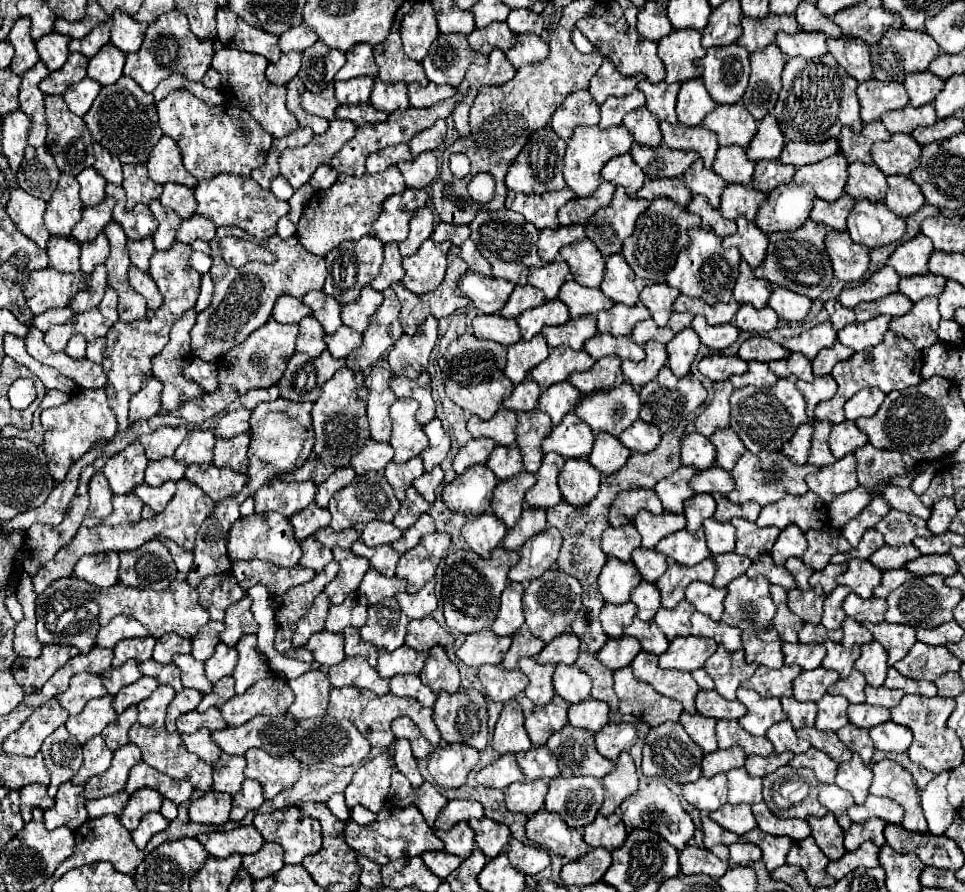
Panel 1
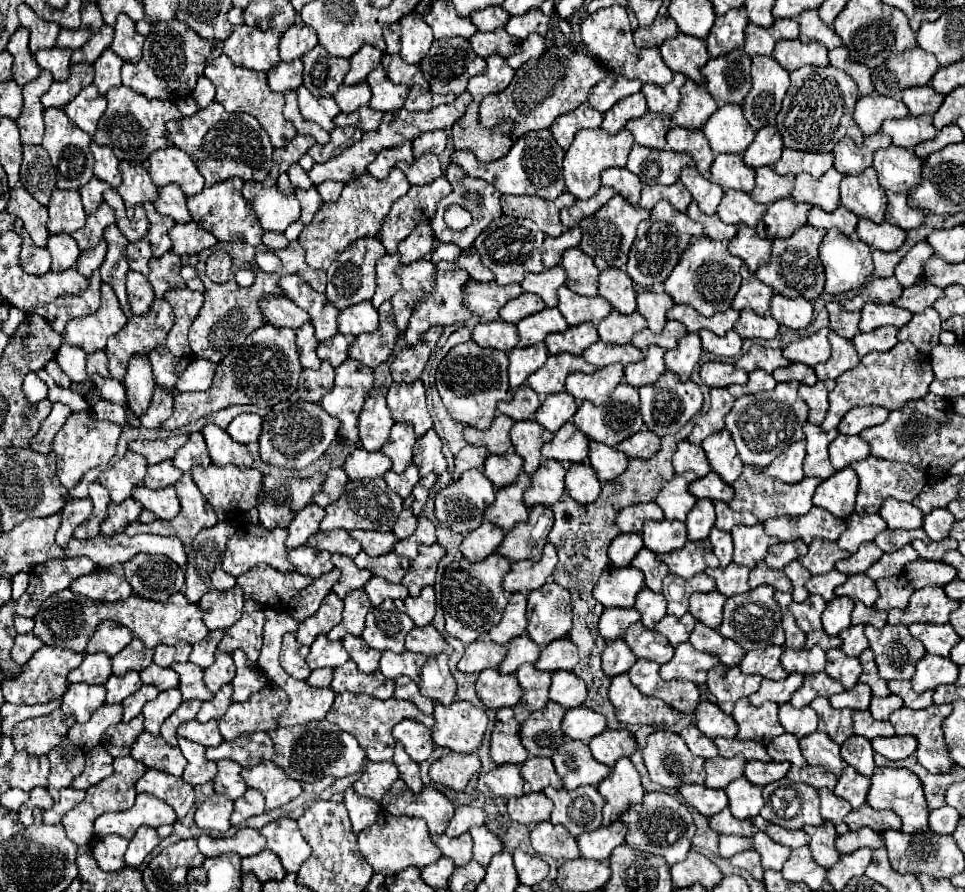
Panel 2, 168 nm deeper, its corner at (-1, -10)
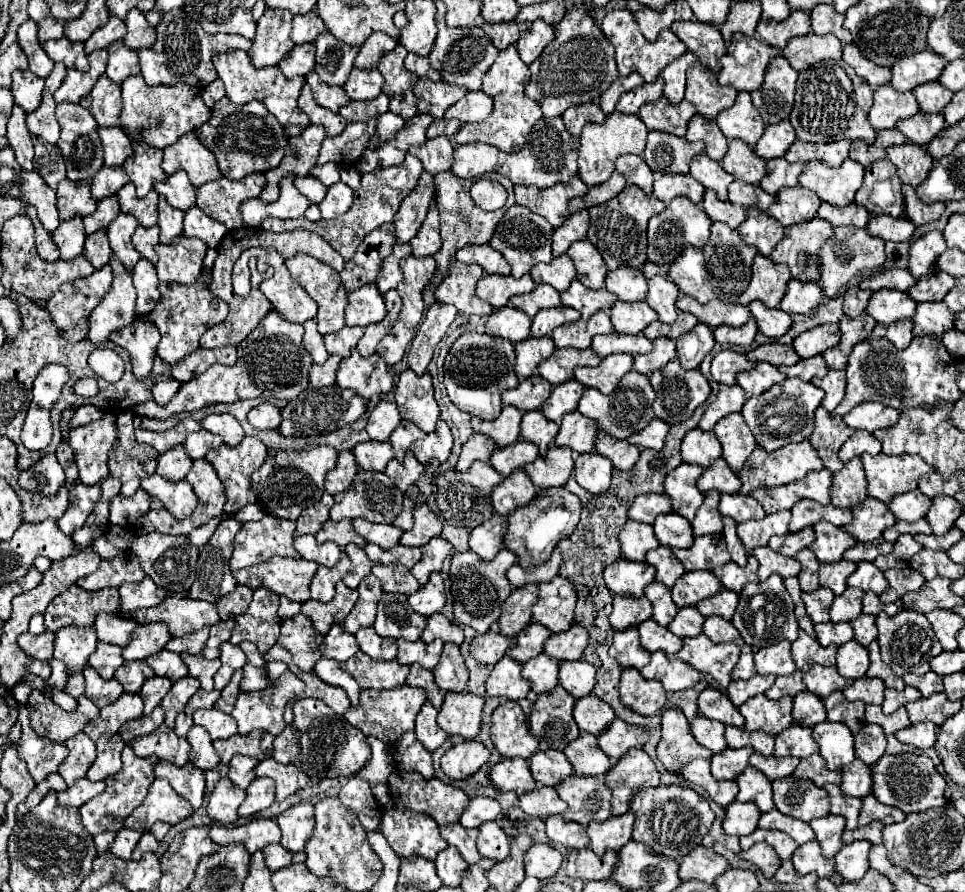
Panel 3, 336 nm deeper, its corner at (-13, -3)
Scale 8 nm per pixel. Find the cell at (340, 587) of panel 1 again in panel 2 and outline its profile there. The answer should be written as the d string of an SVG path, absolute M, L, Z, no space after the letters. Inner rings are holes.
M332 554L332 562L334 562L334 566L342 572L340 580L338 580L338 582L334 584L334 588L332 588L340 600L344 600L348 592L352 592L352 590L356 590L356 588L364 588L364 584L372 578L370 570L358 568L358 566L354 564L354 560L348 558L348 556Z

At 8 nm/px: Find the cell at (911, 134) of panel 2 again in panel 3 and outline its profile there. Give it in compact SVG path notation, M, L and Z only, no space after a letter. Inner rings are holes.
M916 113L914 117L900 119L896 127L908 137L910 143L916 145L928 145L944 127L944 115L928 115L928 113Z

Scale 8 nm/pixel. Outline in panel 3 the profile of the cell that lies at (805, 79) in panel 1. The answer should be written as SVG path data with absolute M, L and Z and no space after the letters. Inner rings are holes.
M826 59L798 73L796 103L790 113L790 123L796 131L796 139L806 143L832 143L840 139L862 139L866 143L874 143L876 131L868 121L870 107L870 85L858 77L846 61Z

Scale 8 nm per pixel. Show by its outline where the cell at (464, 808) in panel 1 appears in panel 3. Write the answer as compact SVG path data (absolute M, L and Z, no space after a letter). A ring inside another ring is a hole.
M474 797L474 799L470 799L468 807L462 811L460 825L464 825L466 829L480 827L486 821L494 821L498 813L500 813L500 805L498 805L496 799Z

